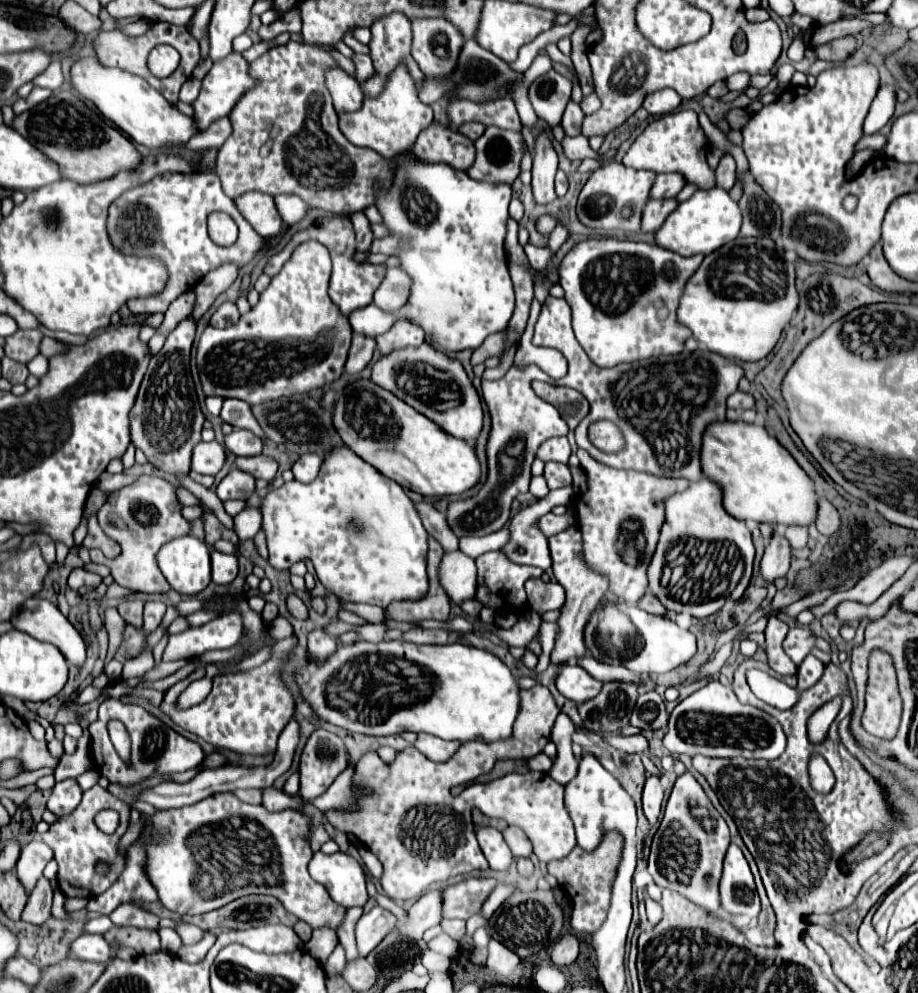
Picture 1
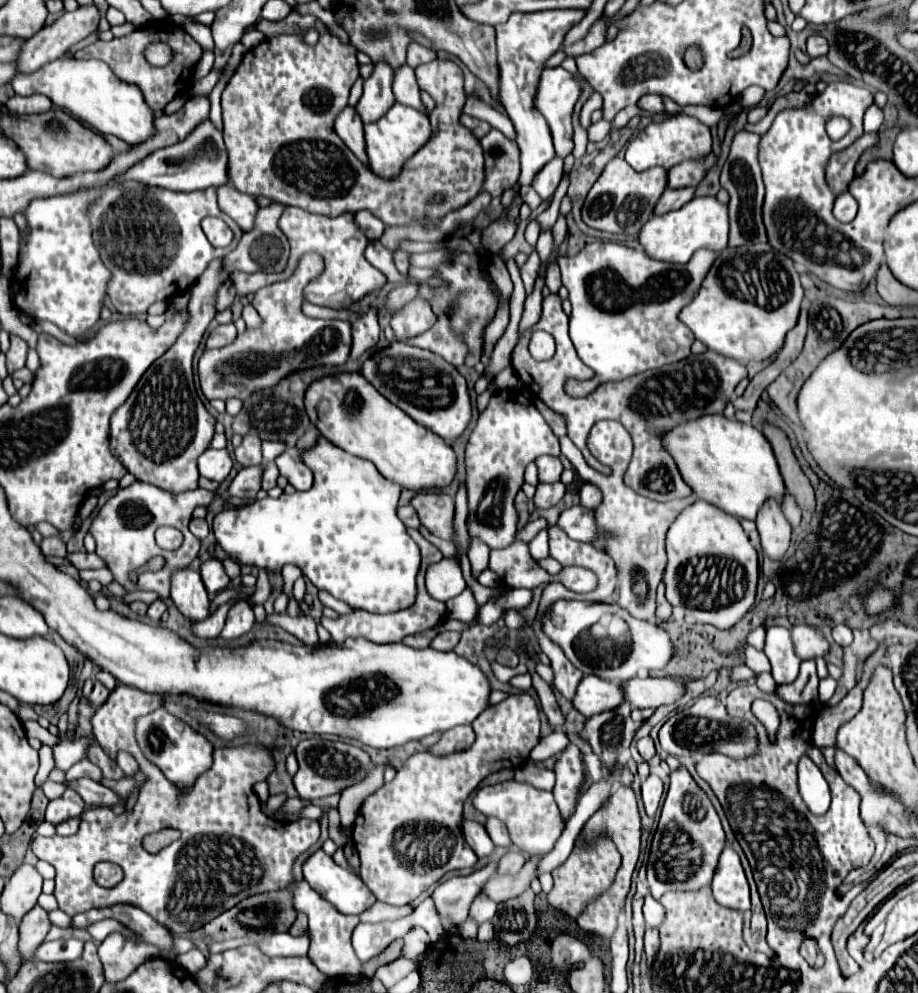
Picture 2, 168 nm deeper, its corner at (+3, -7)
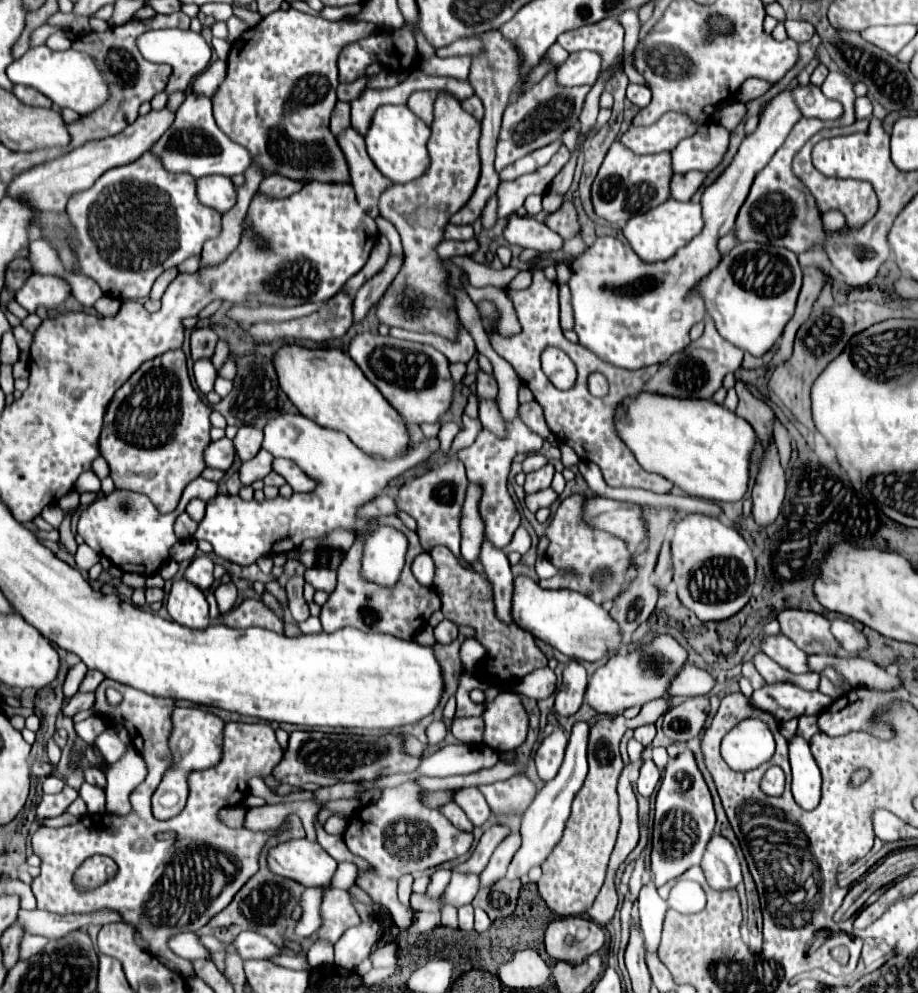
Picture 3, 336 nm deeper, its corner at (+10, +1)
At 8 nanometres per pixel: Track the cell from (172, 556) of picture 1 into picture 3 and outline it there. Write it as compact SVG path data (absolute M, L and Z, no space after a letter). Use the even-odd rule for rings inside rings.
M185 579L173 583L167 597L167 611L175 623L195 631L207 629L211 625L209 605L203 591L199 591L197 587L193 587L193 583Z

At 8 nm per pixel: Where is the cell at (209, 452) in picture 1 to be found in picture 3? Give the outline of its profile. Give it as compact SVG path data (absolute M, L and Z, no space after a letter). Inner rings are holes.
M223 437L219 441L213 441L207 449L205 449L205 461L207 461L207 467L217 467L217 469L223 469L227 471L231 467L235 459L235 445L231 439Z

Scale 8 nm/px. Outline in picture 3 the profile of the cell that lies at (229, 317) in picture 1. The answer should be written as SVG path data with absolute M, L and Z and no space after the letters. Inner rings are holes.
M209 327L195 329L191 333L191 357L193 357L193 361L195 359L211 359L217 341L219 341L219 337Z

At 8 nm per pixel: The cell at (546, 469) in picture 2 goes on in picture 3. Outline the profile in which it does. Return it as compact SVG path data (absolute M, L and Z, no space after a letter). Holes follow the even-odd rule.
M545 465L543 469L539 471L533 471L533 473L527 473L527 479L525 479L525 493L533 493L533 491L541 491L541 489L547 489L551 485L551 479L553 479L553 465Z

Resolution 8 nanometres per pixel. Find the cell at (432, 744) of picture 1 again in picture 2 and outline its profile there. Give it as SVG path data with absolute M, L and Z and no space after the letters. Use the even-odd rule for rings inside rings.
M466 725L466 727L454 727L454 729L446 731L440 737L440 741L436 745L432 745L428 751L432 755L442 757L442 755L450 755L450 753L456 753L456 751L464 751L472 743L474 743L474 731L472 731L470 725Z

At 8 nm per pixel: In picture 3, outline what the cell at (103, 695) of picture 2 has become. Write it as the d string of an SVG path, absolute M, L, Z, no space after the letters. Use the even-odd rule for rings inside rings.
M75 693L75 695L63 705L61 713L63 713L65 717L73 719L75 713L89 709L93 703L95 703L95 695L93 695L93 693Z

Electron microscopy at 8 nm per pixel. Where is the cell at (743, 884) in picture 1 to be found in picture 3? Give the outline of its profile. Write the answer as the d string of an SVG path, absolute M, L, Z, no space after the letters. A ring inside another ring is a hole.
M713 835L707 843L701 869L705 873L707 883L717 891L733 889L743 881L735 847L731 845L729 839L721 835Z

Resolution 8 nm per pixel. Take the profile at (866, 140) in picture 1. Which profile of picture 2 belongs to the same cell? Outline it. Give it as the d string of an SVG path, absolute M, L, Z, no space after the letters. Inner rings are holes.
M878 133L862 135L850 147L846 147L830 157L830 163L826 167L826 177L828 177L828 183L834 191L834 195L844 191L844 187L850 183L850 179L854 179L854 165L858 163L860 155L876 143L878 143Z

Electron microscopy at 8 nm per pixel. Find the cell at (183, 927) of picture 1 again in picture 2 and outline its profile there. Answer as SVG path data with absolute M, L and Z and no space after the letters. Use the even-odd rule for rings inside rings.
M192 949L192 951L184 953L184 955L180 955L180 957L176 959L176 963L180 963L182 967L188 967L190 973L194 975L194 971L198 971L198 967L200 967L200 969L204 967L206 957L204 957L204 953L202 953L200 949Z

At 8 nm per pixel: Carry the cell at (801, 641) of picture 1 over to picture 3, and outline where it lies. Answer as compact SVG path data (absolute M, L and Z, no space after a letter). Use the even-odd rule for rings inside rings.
M785 609L777 615L783 635L787 635L807 655L837 653L839 643L829 631L829 621L813 611Z

